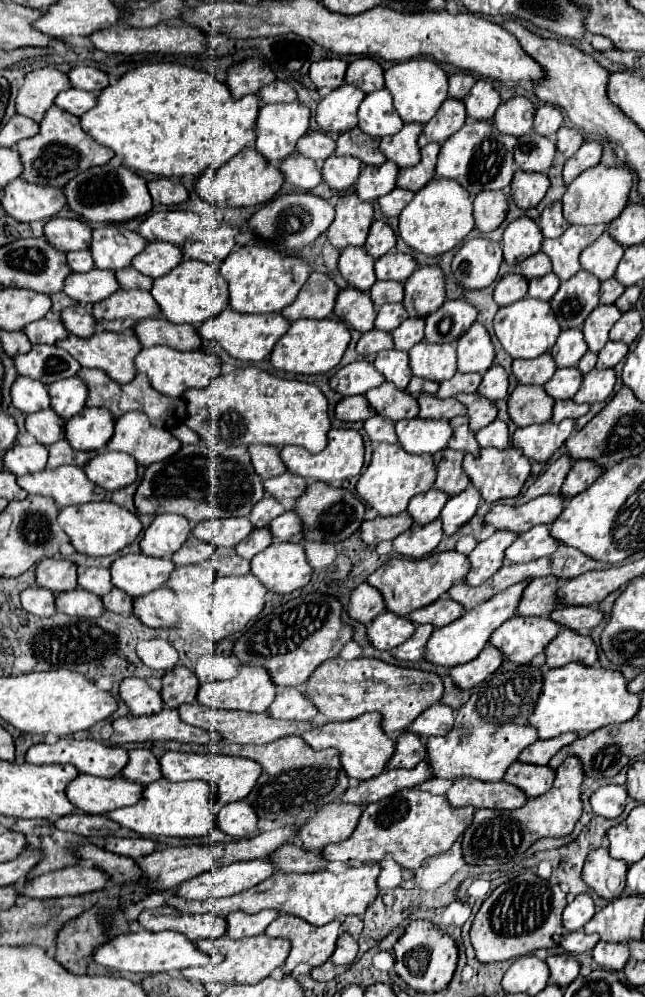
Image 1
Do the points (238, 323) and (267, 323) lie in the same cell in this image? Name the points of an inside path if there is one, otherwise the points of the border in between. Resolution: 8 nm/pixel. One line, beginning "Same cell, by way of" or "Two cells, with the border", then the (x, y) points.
Same cell, by way of (252, 320)

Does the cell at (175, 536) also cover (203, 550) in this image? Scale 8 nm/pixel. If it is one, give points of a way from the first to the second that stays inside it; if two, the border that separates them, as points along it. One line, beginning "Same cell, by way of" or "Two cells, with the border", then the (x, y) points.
Two cells, with the border (171, 559), (171, 557), (174, 555), (174, 552), (177, 552), (191, 535)

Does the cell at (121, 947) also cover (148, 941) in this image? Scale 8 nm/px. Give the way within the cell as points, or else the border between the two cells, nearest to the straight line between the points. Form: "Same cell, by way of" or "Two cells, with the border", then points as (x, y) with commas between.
Same cell, by way of (145, 939)

